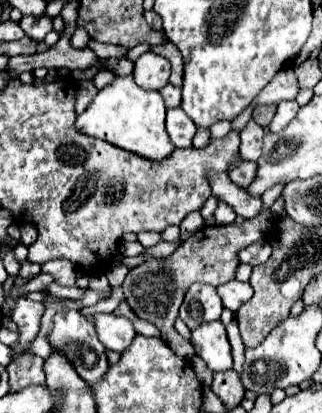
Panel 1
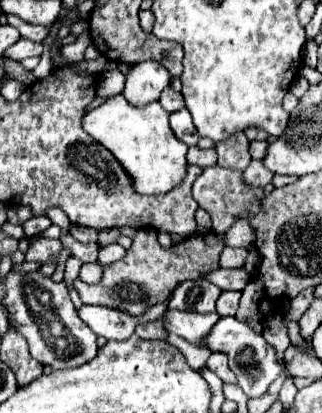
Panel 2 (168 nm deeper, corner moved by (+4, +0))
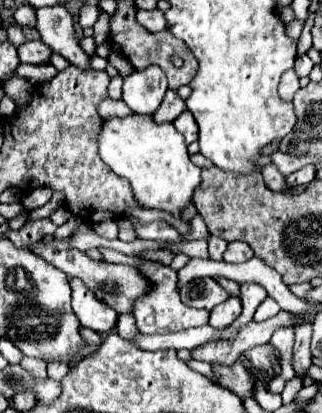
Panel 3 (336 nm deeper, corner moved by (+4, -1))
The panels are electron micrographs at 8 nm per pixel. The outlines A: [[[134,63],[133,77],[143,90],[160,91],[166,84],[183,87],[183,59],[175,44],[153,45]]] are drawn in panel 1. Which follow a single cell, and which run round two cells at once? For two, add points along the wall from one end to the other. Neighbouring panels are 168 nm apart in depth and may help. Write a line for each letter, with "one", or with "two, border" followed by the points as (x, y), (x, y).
A: two, border (150, 51), (161, 55), (170, 65), (169, 82)

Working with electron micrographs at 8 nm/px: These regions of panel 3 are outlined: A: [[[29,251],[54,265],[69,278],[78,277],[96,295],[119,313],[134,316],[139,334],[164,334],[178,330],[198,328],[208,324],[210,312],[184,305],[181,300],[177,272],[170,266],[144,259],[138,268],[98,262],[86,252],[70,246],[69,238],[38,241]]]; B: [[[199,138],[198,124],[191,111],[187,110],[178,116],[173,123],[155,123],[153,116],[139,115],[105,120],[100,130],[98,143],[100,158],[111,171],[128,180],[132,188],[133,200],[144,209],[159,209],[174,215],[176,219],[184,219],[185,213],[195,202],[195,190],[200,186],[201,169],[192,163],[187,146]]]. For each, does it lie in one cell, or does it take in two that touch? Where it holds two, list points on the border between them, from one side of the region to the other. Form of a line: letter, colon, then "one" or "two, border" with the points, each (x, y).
A: two, border (138, 268), (146, 281), (147, 289), (133, 301), (131, 312)
B: two, border (173, 123), (173, 126), (183, 137), (187, 145)

